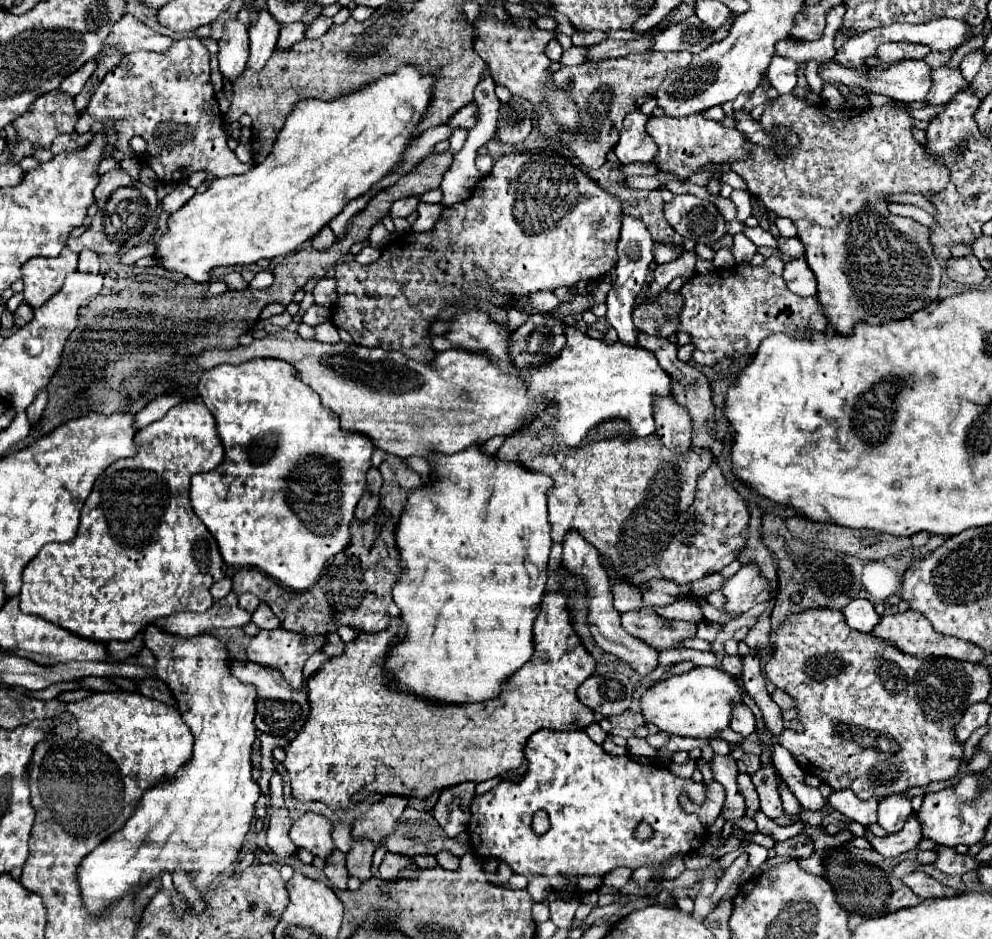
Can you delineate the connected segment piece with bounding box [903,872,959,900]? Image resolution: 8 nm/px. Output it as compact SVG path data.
M913 872L903 876L903 882L921 898L921 900L935 900L935 898L949 898L949 896L957 896L959 892L937 882L935 878L931 878L925 872Z

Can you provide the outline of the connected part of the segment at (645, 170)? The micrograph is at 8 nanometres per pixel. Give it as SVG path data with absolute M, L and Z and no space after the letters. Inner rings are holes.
M651 162L651 164L631 164L631 166L621 166L619 170L621 170L623 176L653 176L653 174L657 174L655 162Z

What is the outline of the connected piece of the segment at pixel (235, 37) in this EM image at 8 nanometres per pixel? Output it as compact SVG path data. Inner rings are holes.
M231 18L223 26L223 38L219 40L219 70L225 78L237 78L249 58L247 26L239 18Z

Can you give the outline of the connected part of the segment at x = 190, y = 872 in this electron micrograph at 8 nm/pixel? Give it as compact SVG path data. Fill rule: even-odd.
M151 624L145 630L145 646L157 658L155 678L171 690L181 718L195 738L195 744L187 766L183 766L183 770L179 770L175 778L163 778L159 786L151 786L151 790L147 790L139 800L135 814L123 824L123 828L113 832L79 864L77 882L81 898L87 912L91 912L93 916L103 916L113 904L117 904L125 896L139 892L155 876L175 870L183 870L189 876L193 888L203 898L211 882L235 864L253 820L255 802L261 796L261 790L251 776L251 746L255 742L257 730L253 724L255 688L241 684L229 674L229 658L221 642L215 636L207 634L199 634L191 640L181 640L173 634L161 632Z

